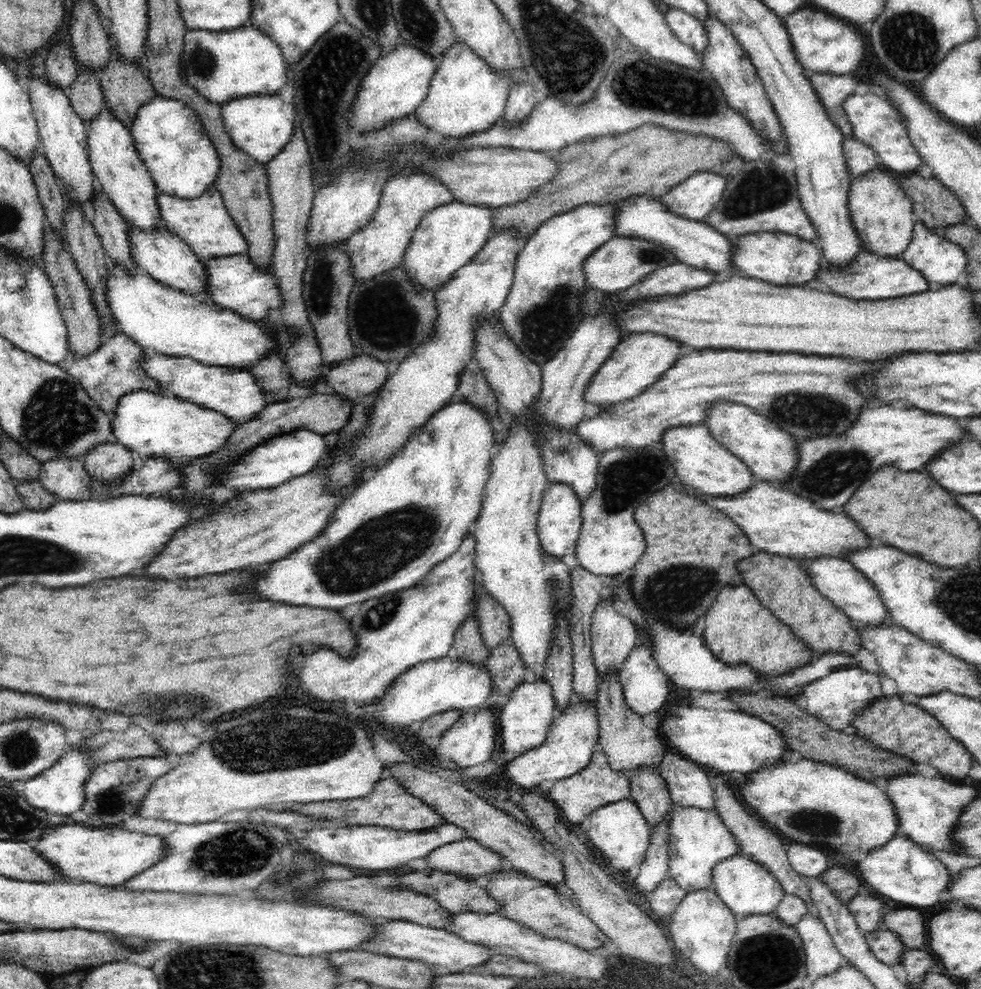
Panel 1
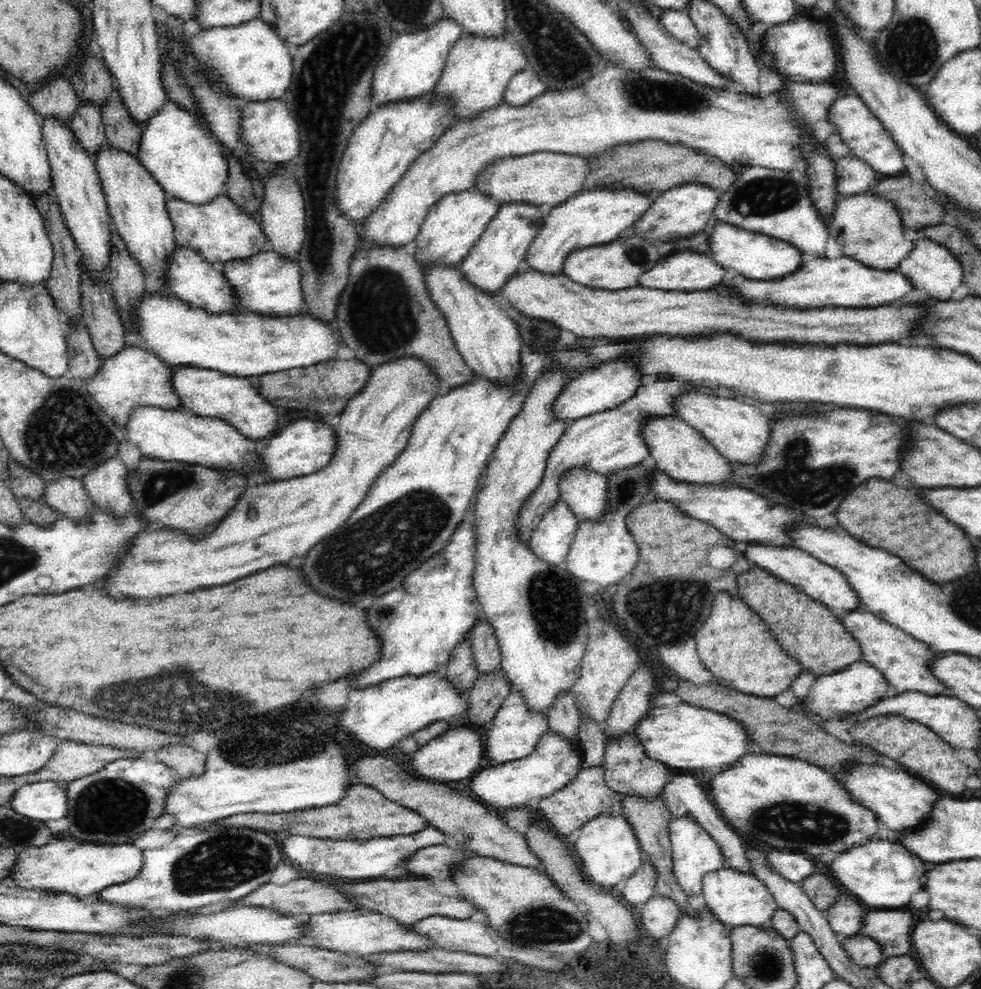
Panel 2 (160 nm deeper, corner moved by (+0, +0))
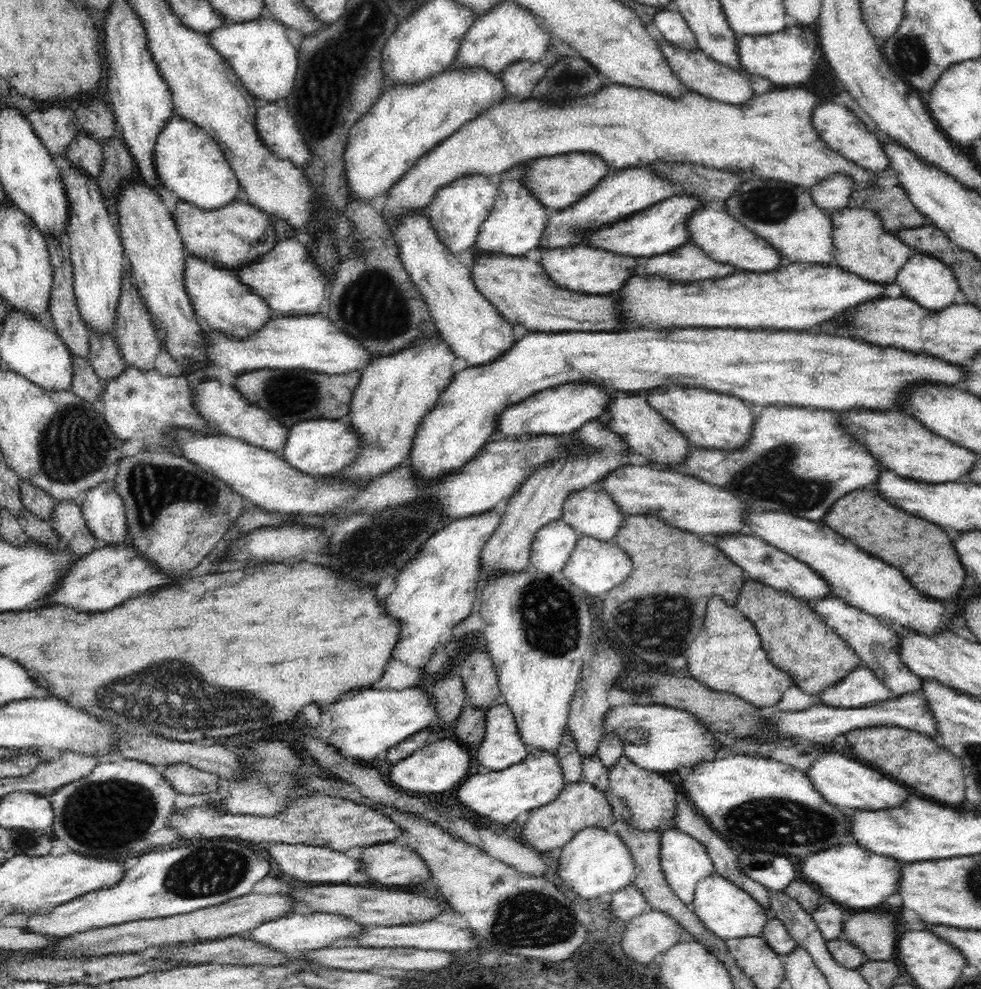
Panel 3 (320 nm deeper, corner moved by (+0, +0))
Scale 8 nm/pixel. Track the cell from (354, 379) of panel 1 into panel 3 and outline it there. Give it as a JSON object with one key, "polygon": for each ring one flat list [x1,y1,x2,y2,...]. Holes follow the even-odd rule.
{"polygon":[[303,369,256,370,236,377,233,386,254,406,268,411,272,418,292,428,294,424,312,419,339,419,348,417,350,402,361,379,362,371,344,374,320,374],[296,374,296,376,292,376],[296,378,296,380,294,380],[304,382,304,386,302,386],[290,386,290,388,288,388]]}

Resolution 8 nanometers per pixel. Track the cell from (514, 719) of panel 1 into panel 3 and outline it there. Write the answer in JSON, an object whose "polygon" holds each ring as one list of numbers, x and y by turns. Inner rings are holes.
{"polygon":[[499,702,486,712,485,735,478,747,477,759,488,770,504,770,522,762,529,749,520,738,514,715]]}

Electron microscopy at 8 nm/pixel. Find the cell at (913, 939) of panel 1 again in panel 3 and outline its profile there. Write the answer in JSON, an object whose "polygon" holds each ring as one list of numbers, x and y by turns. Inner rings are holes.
{"polygon":[[888,912,855,913,843,924,839,939,857,946,867,961,892,961,898,940,896,922]]}

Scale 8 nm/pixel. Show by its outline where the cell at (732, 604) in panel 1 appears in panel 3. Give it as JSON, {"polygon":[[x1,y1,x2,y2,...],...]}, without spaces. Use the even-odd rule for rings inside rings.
{"polygon":[[713,597,708,602,702,632,684,654,688,663,687,676,712,690,735,694,752,703,752,706,762,707,766,711,781,700,792,679,786,670,780,670,771,662,763,648,754,624,736,606]]}

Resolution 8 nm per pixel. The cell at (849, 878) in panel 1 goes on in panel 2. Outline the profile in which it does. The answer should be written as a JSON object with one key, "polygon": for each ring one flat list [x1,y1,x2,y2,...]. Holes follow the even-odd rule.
{"polygon":[[824,871,810,875,801,880,800,883,804,894,811,898,814,906,820,911,829,909,842,894,840,885,831,876,826,875]]}

